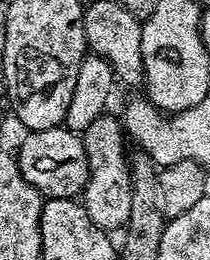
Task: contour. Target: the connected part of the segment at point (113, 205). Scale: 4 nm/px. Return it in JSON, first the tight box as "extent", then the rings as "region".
{"extent":[84,112,132,231],"region":[[[107,112],[101,118],[92,120],[84,132],[86,155],[90,179],[84,191],[84,205],[88,216],[101,230],[121,231],[129,223],[132,212],[132,180],[130,179],[130,159],[126,150],[127,135],[124,127],[113,113]]]}

